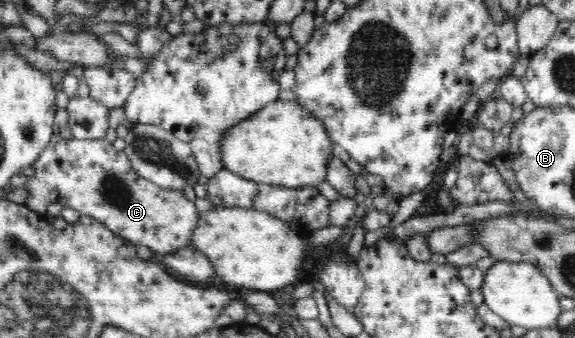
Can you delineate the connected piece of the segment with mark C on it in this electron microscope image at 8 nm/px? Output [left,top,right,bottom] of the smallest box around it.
[26,139,201,254]

